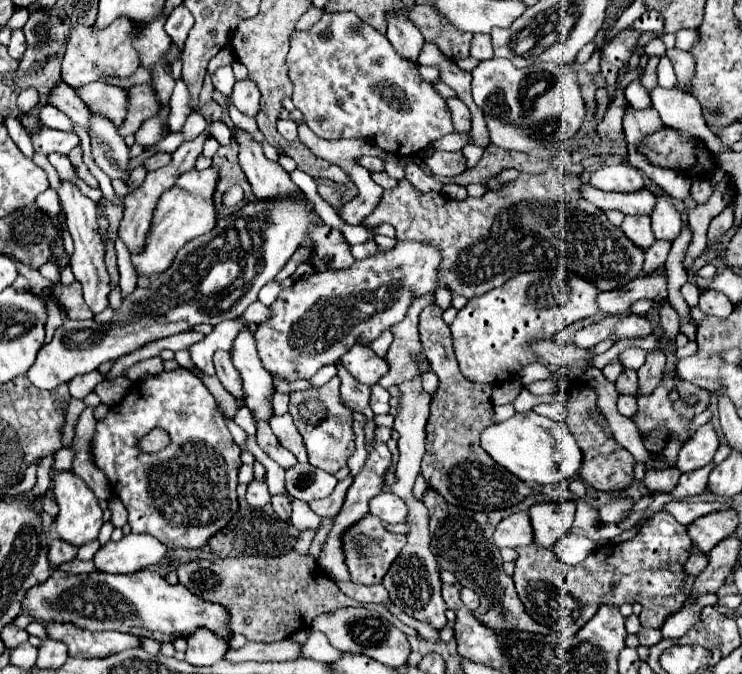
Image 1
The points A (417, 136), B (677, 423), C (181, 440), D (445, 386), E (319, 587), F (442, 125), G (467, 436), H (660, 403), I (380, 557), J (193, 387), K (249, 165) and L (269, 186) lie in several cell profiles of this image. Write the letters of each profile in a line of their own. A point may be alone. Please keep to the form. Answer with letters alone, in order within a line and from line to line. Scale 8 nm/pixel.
A F
B H
C J
D G
E
I
K L

